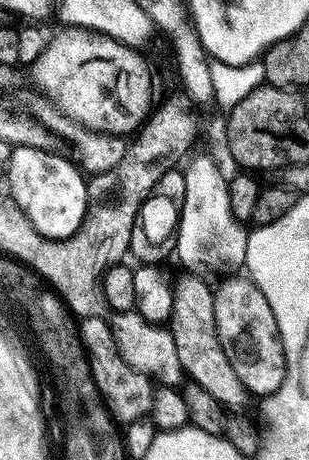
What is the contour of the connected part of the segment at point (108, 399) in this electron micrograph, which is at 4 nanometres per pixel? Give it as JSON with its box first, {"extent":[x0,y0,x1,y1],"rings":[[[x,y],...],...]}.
{"extent":[79,316,156,422],"rings":[[[103,316],[86,317],[79,322],[80,339],[84,343],[84,352],[88,355],[88,366],[92,372],[100,397],[105,408],[111,414],[113,422],[145,420],[152,412],[156,398],[156,389],[151,377],[142,375],[122,359],[116,341],[112,337],[112,326]]]}

